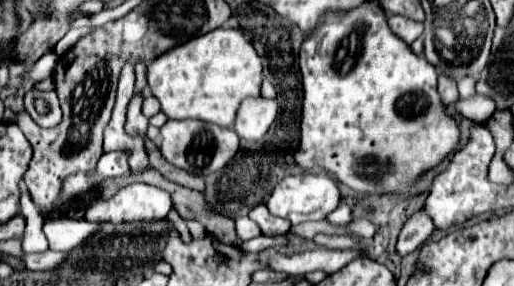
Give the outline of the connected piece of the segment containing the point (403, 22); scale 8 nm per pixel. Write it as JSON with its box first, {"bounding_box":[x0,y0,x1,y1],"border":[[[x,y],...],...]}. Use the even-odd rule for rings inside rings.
{"bounding_box":[389,16,423,44],"border":[[[389,16],[389,28],[395,36],[399,36],[405,44],[413,44],[421,32],[423,32],[423,24],[421,22],[415,22],[415,20],[409,20],[409,18],[403,18],[403,16]]]}

